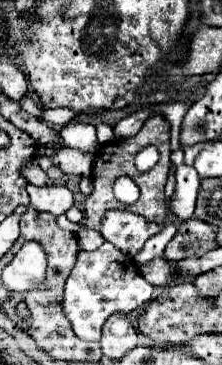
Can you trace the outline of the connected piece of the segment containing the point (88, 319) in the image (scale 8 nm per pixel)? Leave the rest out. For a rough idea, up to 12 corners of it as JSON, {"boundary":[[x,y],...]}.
{"boundary":[[103,243],[77,253],[61,309],[99,341],[113,311],[153,297],[133,259]]}

